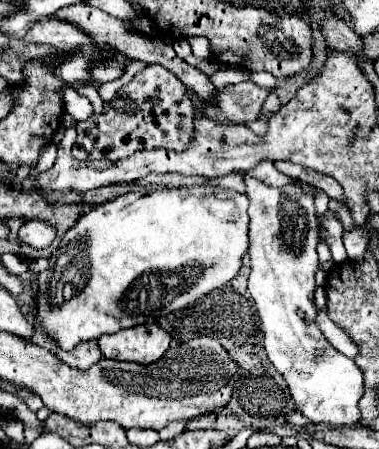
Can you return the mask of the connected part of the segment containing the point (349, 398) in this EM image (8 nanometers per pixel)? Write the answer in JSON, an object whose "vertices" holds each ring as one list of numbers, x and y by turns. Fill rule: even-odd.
{"vertices":[[241,173,247,185,247,197,249,197,249,257,251,257,251,273,249,273,249,291,257,305,259,317,261,317,261,331,265,341,265,351,275,363,275,369,285,377,291,397,297,405,297,409,311,419,313,423,325,423,329,427,357,427,359,425,359,399,363,397,363,375,359,367,353,363,353,359,341,355,331,347,331,343,323,337,321,329,315,323,317,307,313,303,315,293,315,271,317,271,317,219,315,219,315,207,313,197,303,193,295,185,283,185,283,187,269,187,263,181,251,177,249,173],[333,389,341,389,341,407,337,405,337,399]]}

